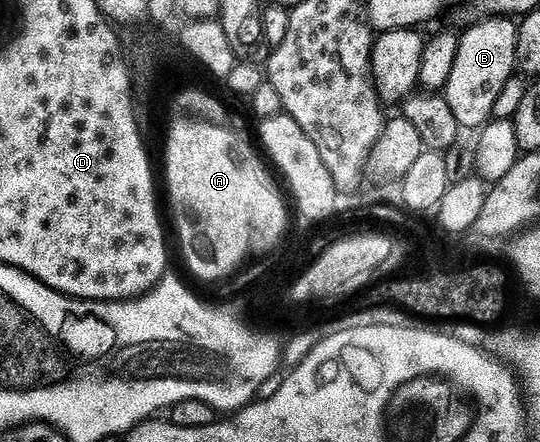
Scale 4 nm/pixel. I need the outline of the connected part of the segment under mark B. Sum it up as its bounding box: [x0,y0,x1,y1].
[445,19,519,130]

